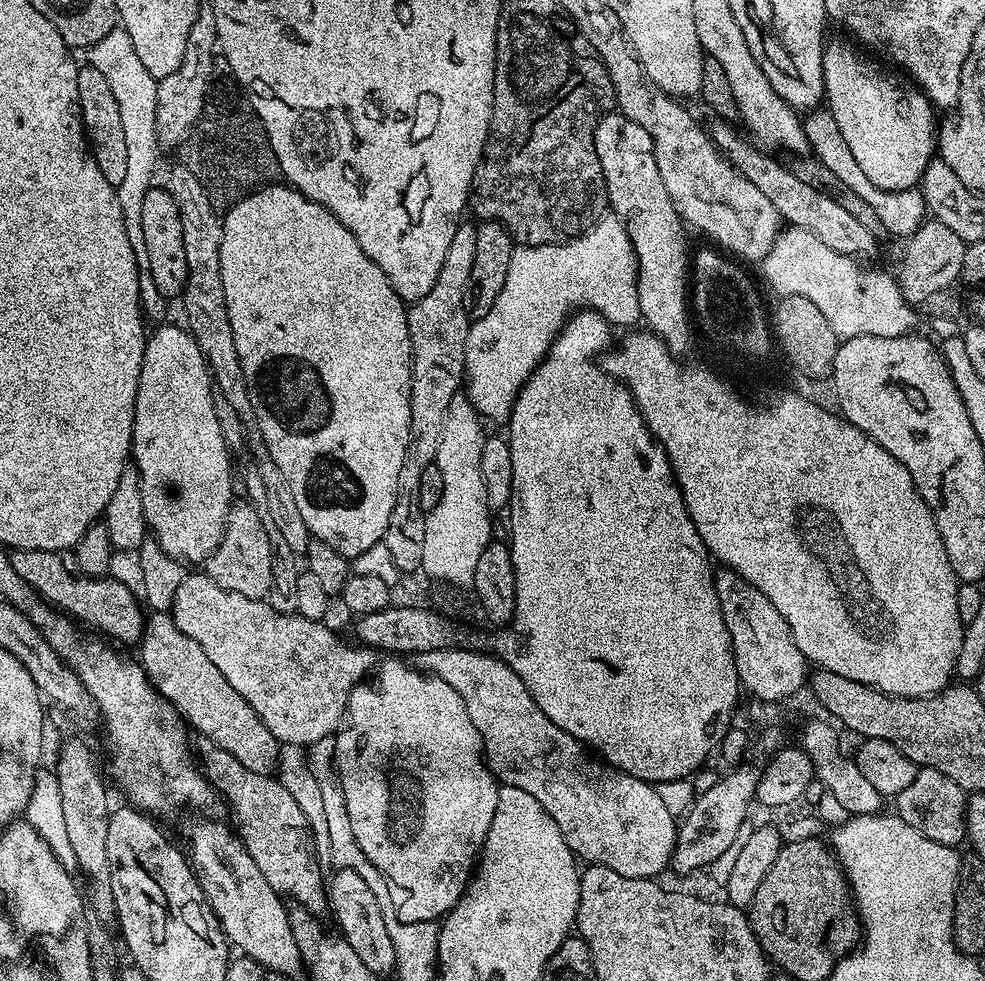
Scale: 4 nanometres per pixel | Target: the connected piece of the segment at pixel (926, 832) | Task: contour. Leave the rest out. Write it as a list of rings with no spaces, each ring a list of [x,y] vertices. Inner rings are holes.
[[[920,768],[914,782],[910,782],[906,790],[902,790],[894,797],[894,804],[895,815],[905,820],[918,834],[930,838],[932,844],[941,844],[952,850],[957,847],[955,844],[965,843],[968,835],[966,830],[968,796],[964,789],[958,786],[958,782],[946,778],[946,774],[938,774],[938,770]]]

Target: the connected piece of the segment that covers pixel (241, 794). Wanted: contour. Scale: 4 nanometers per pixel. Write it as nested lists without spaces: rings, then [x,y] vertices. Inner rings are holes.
[[[203,738],[197,741],[194,748],[203,774],[222,800],[228,803],[232,820],[236,823],[235,833],[250,857],[254,858],[255,865],[262,870],[263,877],[282,897],[296,900],[292,902],[302,908],[310,906],[310,913],[322,914],[322,894],[318,892],[326,887],[326,872],[319,866],[312,830],[301,806],[294,802],[293,795],[275,775],[246,770],[234,754],[226,754],[226,750],[214,742]]]

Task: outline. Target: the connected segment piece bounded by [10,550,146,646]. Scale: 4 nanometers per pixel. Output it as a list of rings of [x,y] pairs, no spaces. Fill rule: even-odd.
[[[16,550],[11,553],[10,561],[14,570],[26,580],[41,600],[71,616],[73,621],[81,625],[89,624],[92,628],[101,628],[105,637],[113,636],[124,644],[139,645],[140,637],[144,634],[146,612],[138,597],[120,581],[81,574],[74,570],[74,560],[68,552]]]

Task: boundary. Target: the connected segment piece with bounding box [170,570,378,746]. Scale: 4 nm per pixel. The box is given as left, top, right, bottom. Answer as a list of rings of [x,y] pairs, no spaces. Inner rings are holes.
[[[192,570],[185,575],[182,586],[178,586],[178,594],[174,594],[170,614],[178,630],[182,630],[182,634],[190,634],[190,638],[206,650],[206,658],[222,670],[222,678],[226,678],[226,682],[230,682],[230,686],[246,698],[266,730],[270,730],[272,737],[284,746],[310,746],[333,735],[345,719],[350,694],[378,664],[377,653],[373,649],[356,642],[347,644],[338,633],[327,628],[327,623],[274,610],[267,599],[255,600],[234,594],[218,586],[218,582],[211,580],[204,570]]]

